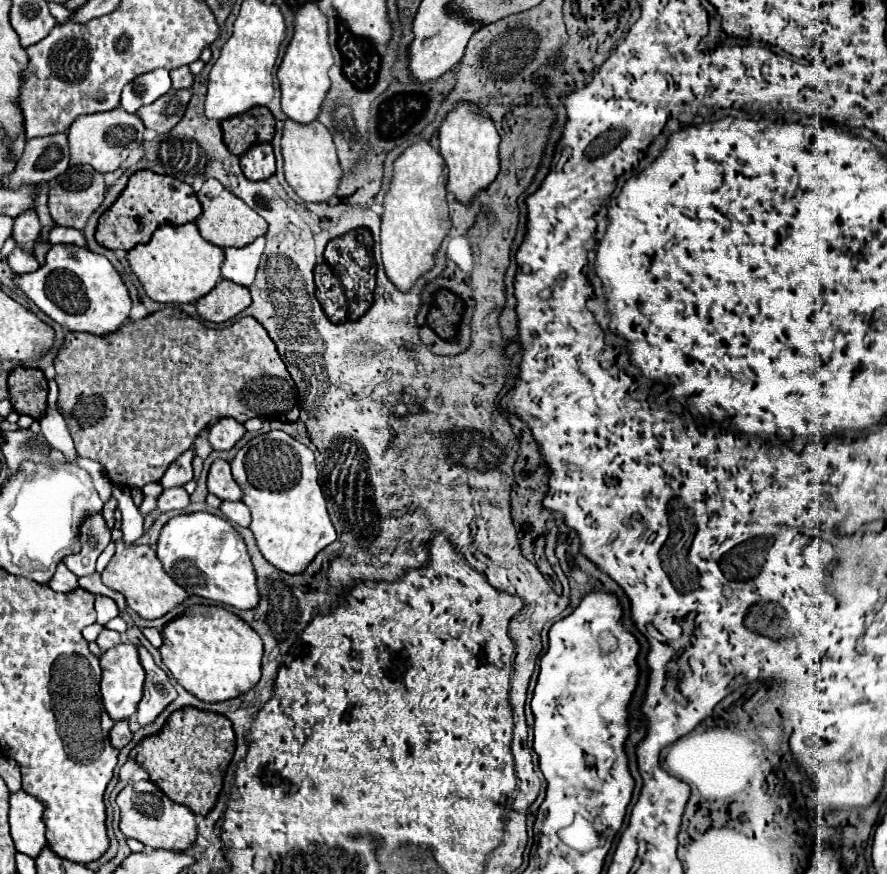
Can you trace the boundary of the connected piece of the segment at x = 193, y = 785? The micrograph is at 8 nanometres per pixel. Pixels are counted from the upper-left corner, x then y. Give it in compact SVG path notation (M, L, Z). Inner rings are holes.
M182 707L168 717L158 733L144 737L130 751L130 759L134 759L172 801L190 807L196 815L208 815L222 789L222 777L234 749L232 723L224 715Z

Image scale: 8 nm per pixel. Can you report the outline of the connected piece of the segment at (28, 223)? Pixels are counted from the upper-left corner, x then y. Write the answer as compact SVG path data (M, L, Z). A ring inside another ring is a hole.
M28 209L28 211L24 211L24 215L16 217L14 239L16 239L18 245L22 245L26 249L32 249L32 243L38 237L40 231L42 231L42 225L40 225L40 219L38 219L34 209Z

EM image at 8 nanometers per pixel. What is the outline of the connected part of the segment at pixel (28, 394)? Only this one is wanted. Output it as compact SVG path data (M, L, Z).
M16 367L8 377L10 403L18 415L28 415L40 421L46 413L48 383L42 371Z

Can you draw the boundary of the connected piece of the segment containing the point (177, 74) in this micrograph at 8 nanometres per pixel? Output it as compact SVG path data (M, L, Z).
M178 67L176 71L170 71L170 79L172 79L172 89L190 89L194 81L188 67Z

